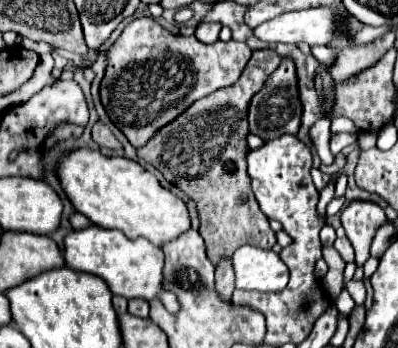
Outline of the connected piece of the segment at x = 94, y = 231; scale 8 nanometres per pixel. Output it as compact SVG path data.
M89 226L85 230L73 230L71 234L65 236L63 258L71 270L87 272L87 274L103 278L109 290L117 296L123 296L127 300L143 298L147 302L159 298L171 314L179 312L177 296L163 286L163 250L143 238L129 240L119 230L105 230L99 226Z

